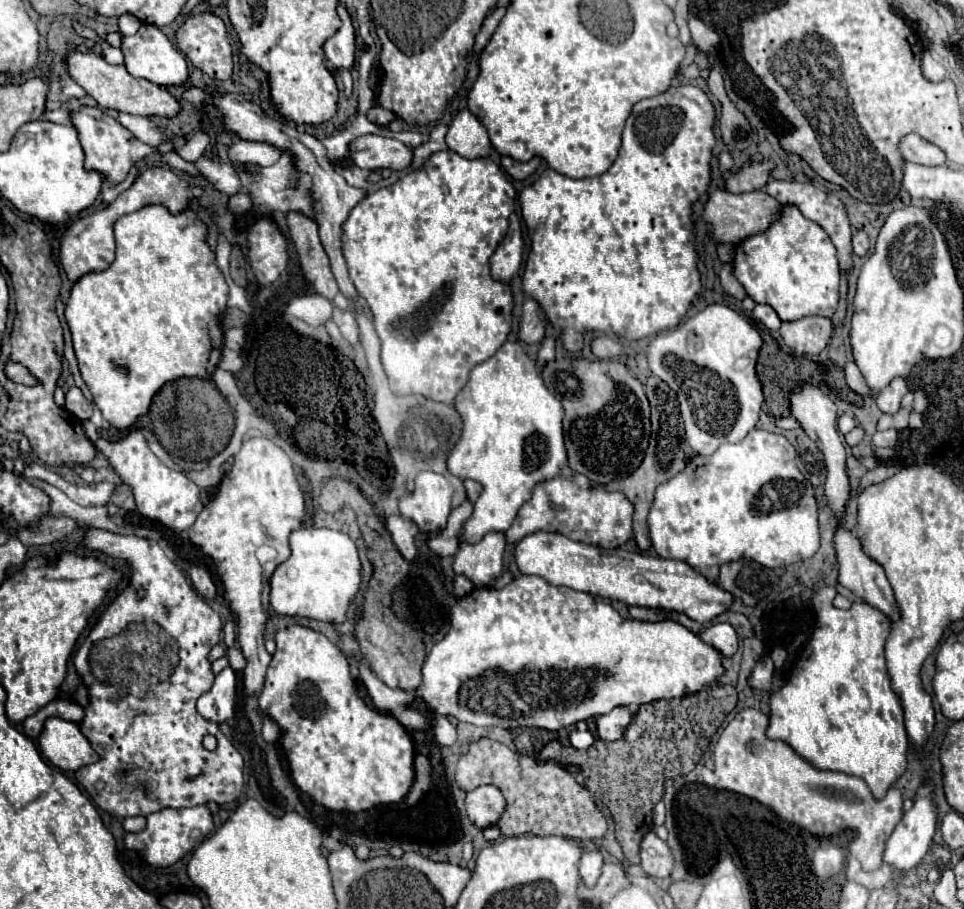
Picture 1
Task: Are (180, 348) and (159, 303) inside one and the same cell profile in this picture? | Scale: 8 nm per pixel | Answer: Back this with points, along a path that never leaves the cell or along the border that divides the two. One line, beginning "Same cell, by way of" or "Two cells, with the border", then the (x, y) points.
Same cell, by way of (185, 341), (174, 309)

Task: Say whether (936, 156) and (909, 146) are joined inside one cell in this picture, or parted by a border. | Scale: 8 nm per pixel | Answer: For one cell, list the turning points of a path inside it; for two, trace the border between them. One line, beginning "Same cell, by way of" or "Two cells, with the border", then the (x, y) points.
Same cell, by way of (923, 152)

